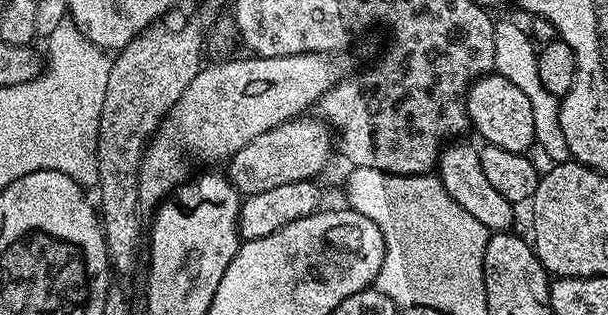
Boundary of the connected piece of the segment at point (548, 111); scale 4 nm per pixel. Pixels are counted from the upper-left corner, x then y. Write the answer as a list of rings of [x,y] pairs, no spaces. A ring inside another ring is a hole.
[[[505,20],[494,23],[495,30],[495,72],[496,75],[507,78],[511,86],[519,86],[523,95],[531,101],[531,111],[535,118],[535,142],[555,162],[564,162],[570,159],[567,138],[563,138],[563,130],[559,126],[559,114],[561,113],[561,101],[550,94],[539,82],[539,66],[537,65],[537,48],[529,38],[529,33],[511,21]]]

